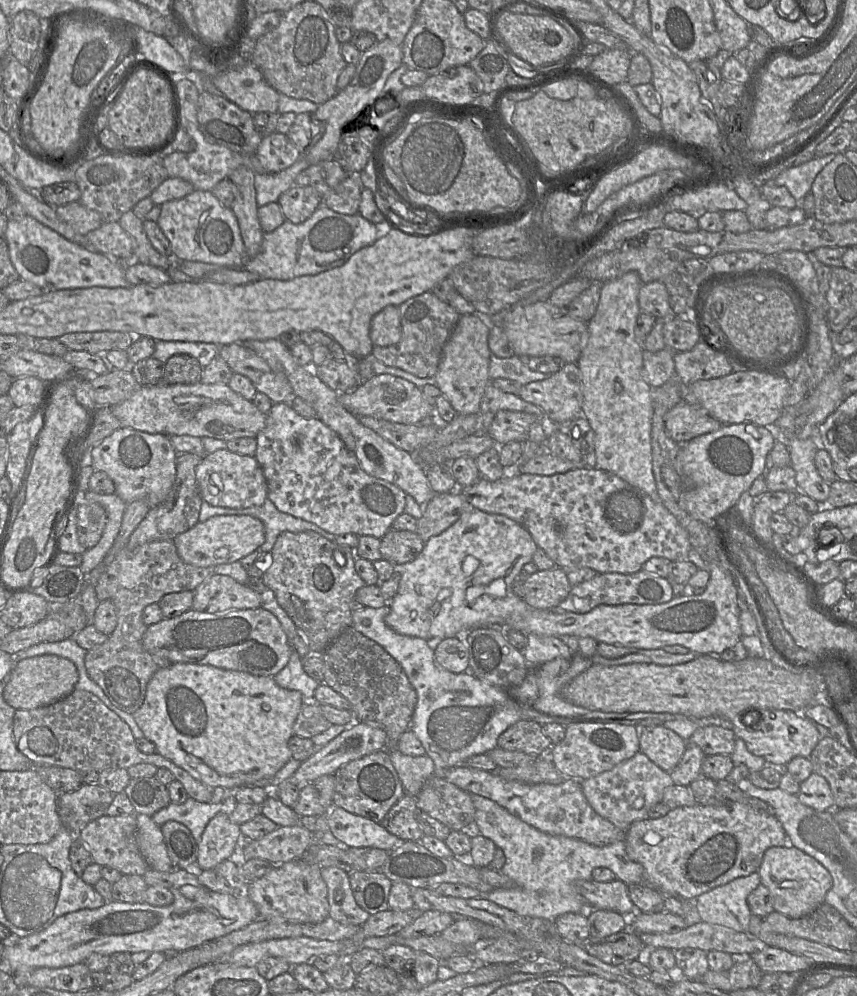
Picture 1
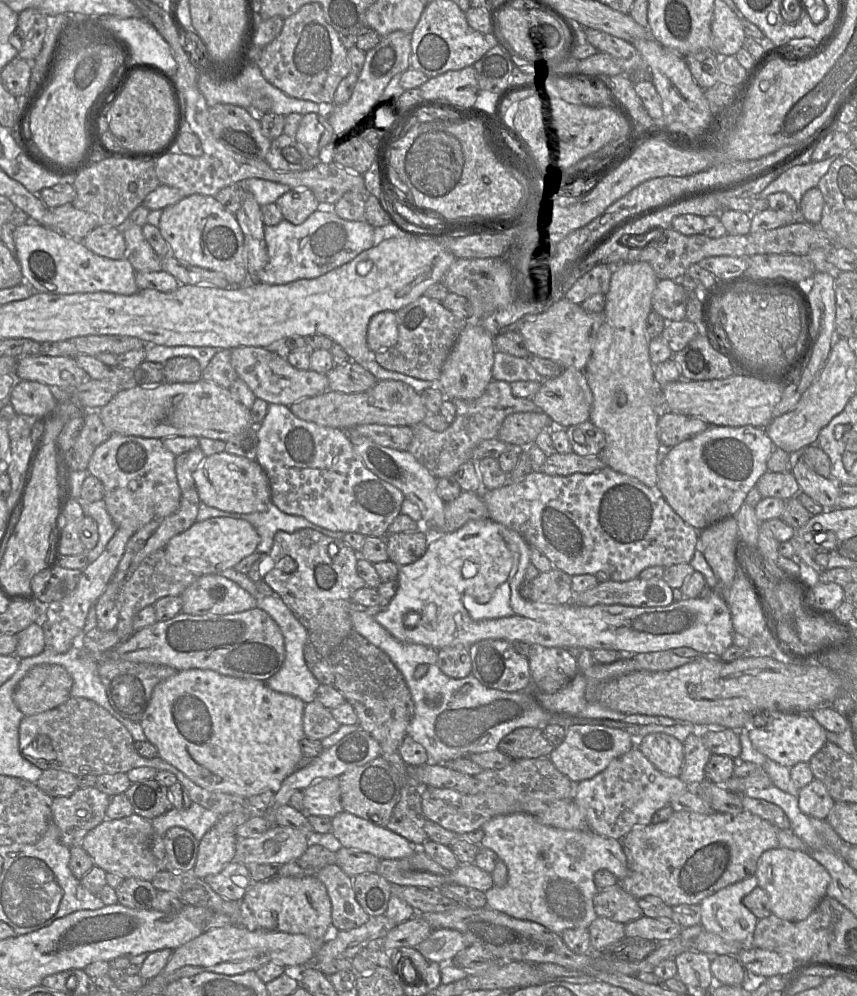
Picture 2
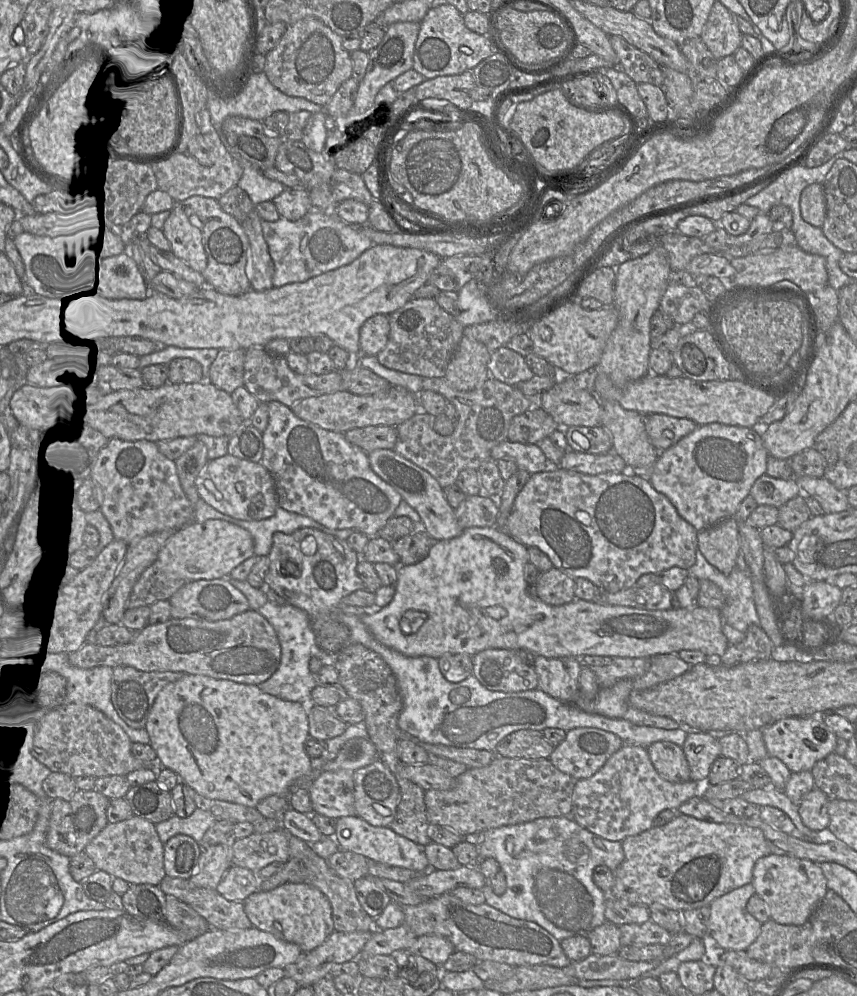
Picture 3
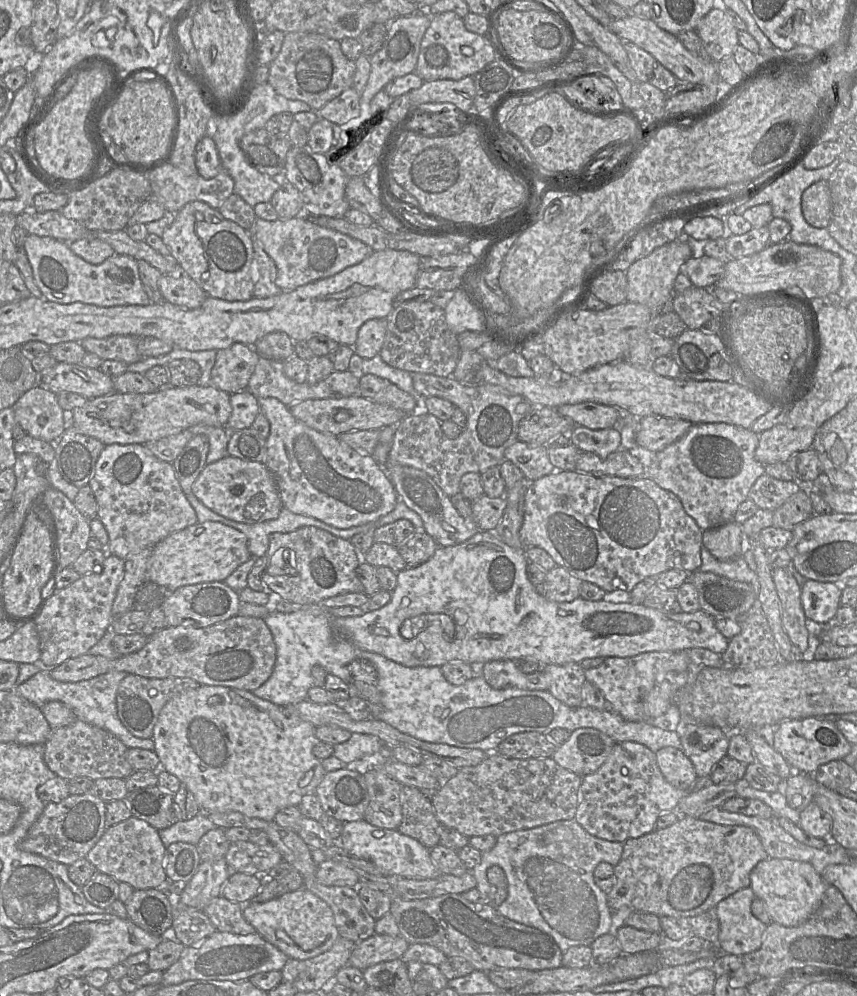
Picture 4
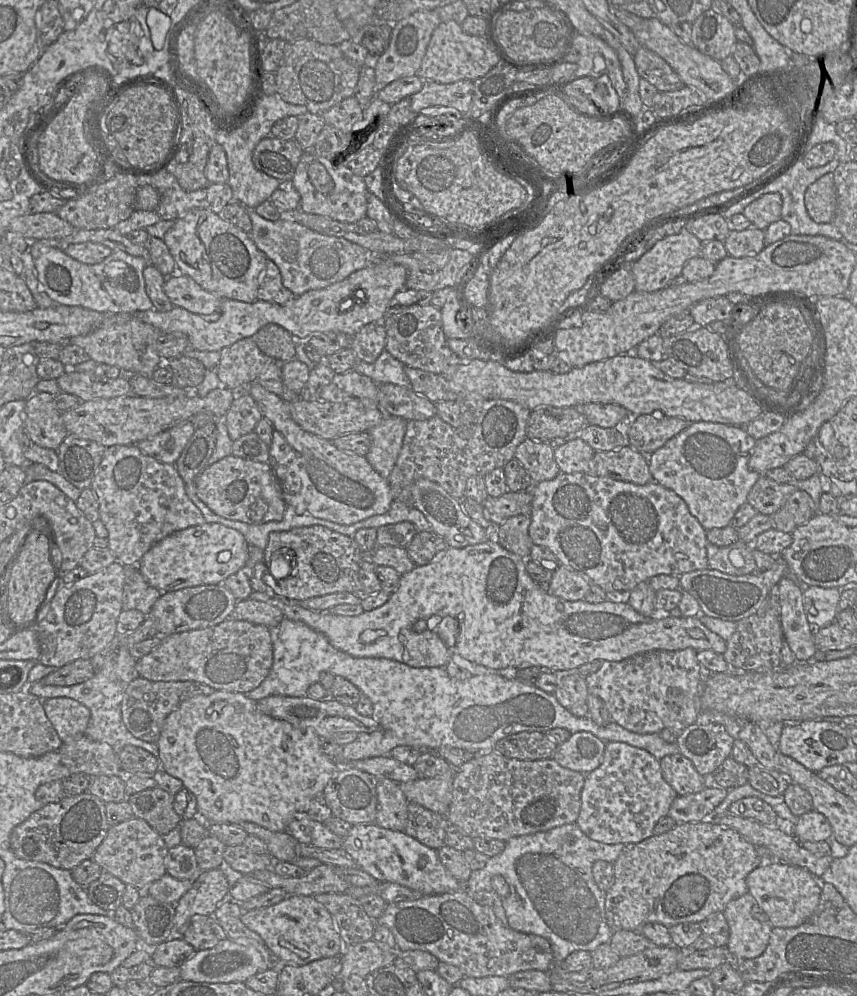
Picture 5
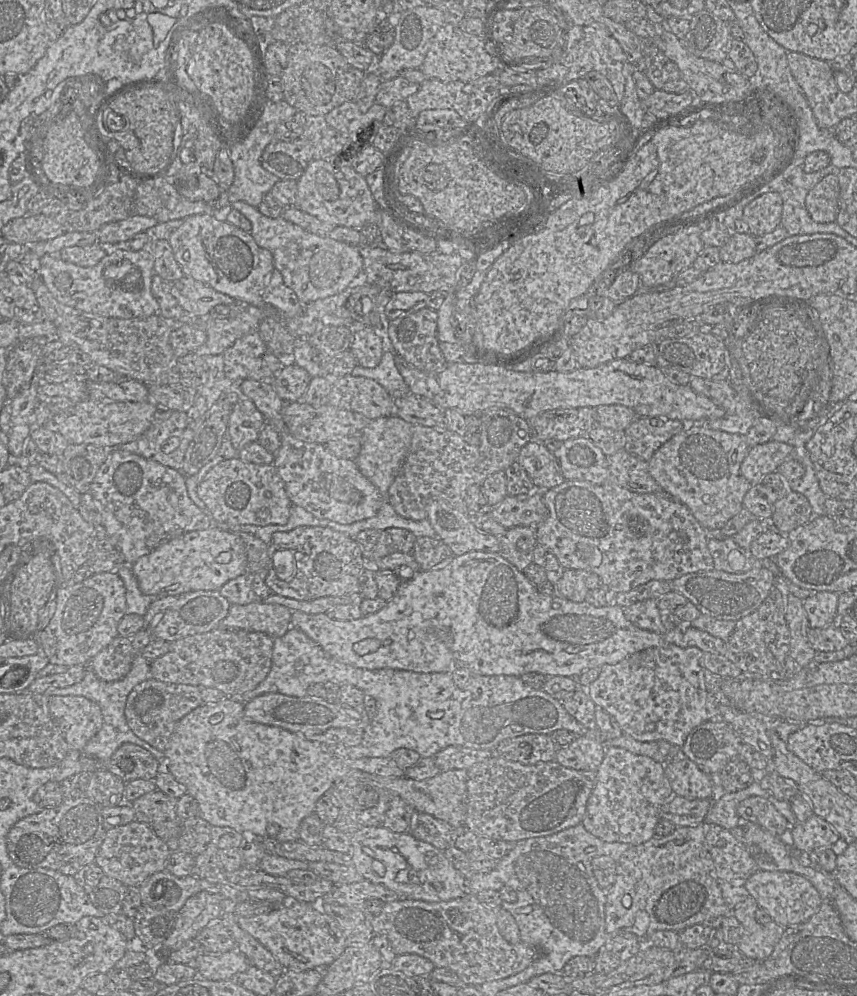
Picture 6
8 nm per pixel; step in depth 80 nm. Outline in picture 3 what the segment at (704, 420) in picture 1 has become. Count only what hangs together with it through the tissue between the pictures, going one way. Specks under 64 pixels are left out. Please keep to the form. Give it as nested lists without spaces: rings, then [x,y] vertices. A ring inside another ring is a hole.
[[[665,414],[645,415],[645,428],[650,443],[657,451],[665,451],[698,427],[694,421]]]

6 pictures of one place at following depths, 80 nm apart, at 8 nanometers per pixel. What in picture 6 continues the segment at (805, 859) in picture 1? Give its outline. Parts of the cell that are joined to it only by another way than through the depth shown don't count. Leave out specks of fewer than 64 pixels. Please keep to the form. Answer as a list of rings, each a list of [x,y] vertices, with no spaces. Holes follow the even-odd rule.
[[[757,869],[748,877],[746,888],[747,895],[767,912],[770,922],[781,928],[802,924],[820,904],[820,895],[814,885],[805,876],[787,870]]]

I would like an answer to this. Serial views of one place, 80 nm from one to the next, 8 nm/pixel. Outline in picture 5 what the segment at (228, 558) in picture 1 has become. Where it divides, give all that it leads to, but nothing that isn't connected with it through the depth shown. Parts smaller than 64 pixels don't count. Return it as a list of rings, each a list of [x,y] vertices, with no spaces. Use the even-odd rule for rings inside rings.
[[[205,523],[175,532],[154,544],[142,556],[138,570],[149,585],[162,594],[188,587],[222,584],[246,566],[247,560],[248,544],[240,532],[219,523]],[[222,551],[231,552],[229,561],[219,561]]]

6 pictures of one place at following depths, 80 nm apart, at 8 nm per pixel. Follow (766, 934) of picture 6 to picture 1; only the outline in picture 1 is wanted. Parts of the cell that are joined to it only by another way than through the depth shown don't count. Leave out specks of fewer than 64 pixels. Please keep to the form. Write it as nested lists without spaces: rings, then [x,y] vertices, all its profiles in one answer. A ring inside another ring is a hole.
[[[753,872],[699,895],[694,902],[701,920],[747,932],[752,915],[747,897],[760,883],[759,873]]]

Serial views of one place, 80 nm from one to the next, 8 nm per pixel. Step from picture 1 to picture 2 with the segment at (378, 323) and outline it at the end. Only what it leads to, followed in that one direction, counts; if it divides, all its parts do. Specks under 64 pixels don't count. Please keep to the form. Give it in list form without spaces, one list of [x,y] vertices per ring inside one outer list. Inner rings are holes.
[[[381,311],[373,315],[367,330],[367,343],[373,352],[386,350],[398,341],[396,312]]]

